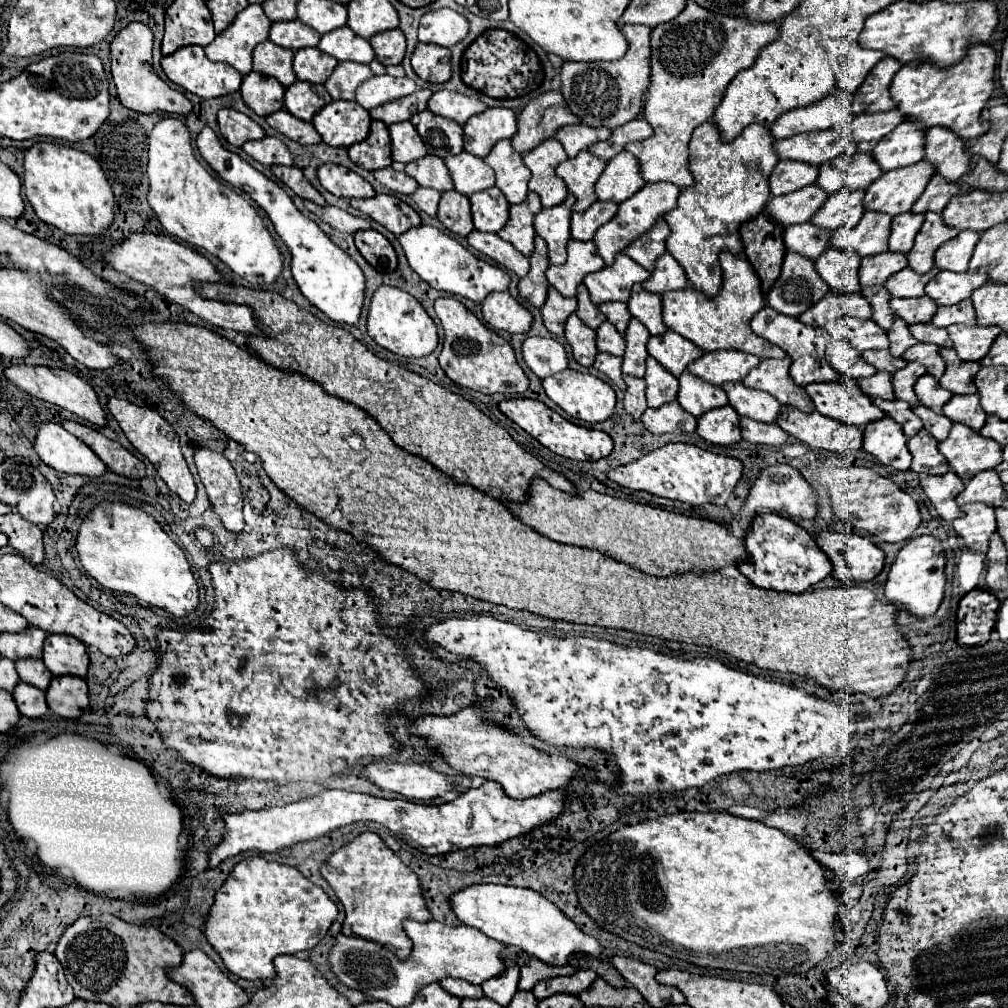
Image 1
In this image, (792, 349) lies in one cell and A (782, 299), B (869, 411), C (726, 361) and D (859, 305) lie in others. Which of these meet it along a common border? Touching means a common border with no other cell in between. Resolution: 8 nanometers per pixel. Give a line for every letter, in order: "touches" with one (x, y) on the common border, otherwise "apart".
A: touches (781, 312)
B: touches (822, 380)
C: apart
D: touches (808, 324)

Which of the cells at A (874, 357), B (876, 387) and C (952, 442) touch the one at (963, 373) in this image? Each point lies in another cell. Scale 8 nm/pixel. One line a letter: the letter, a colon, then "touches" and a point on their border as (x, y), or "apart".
A: apart
B: apart
C: apart

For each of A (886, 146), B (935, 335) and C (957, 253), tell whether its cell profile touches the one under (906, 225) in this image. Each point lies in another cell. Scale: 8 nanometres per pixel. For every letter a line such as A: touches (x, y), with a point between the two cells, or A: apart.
A: apart
B: apart
C: apart

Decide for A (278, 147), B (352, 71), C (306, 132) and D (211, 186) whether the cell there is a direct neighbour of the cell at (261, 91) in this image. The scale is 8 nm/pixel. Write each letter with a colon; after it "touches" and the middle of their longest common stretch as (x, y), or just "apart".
A: apart
B: apart
C: touches (274, 112)
D: apart

